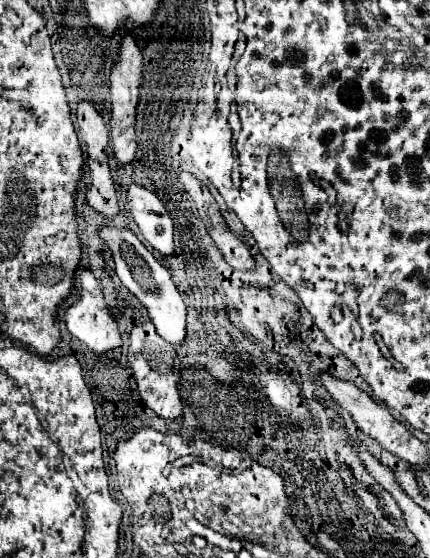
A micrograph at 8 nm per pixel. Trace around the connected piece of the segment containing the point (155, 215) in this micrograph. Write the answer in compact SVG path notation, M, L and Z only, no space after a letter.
M130 185L128 189L128 209L142 233L142 237L152 243L152 247L168 257L174 255L174 243L172 243L172 233L174 225L164 209L162 201L148 189Z

